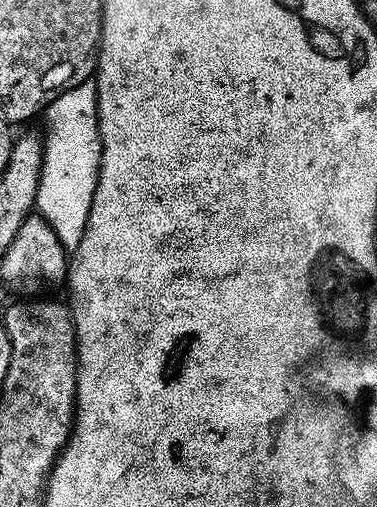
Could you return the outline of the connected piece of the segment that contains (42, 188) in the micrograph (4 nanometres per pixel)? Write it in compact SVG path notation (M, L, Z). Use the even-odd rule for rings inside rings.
M92 80L54 96L43 110L45 133L41 150L41 174L37 177L36 212L55 231L66 251L79 247L91 209L101 141L97 138L97 86Z

